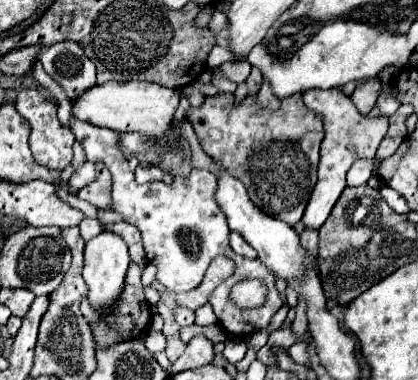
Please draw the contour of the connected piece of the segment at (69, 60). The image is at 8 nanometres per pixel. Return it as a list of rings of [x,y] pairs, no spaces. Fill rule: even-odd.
[[[74,42],[44,46],[38,60],[42,62],[46,74],[66,90],[70,102],[96,84],[96,66]]]

